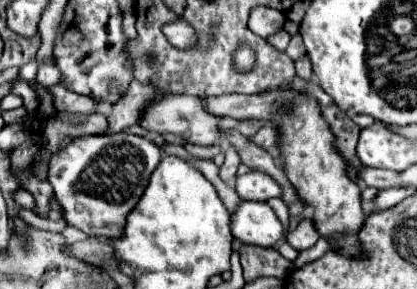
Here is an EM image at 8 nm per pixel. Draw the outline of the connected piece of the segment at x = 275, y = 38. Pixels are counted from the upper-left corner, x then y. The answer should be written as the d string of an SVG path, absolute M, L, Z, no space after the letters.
M279 29L275 35L271 35L269 39L267 39L271 45L275 45L279 51L285 51L285 47L289 45L289 41L291 41L291 35L285 31L285 29Z

